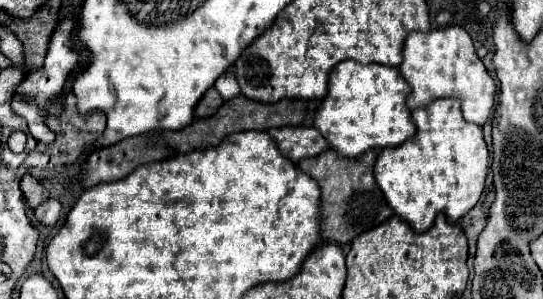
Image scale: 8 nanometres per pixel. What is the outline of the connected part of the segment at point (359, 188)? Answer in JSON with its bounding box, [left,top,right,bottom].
[297,148,393,244]

